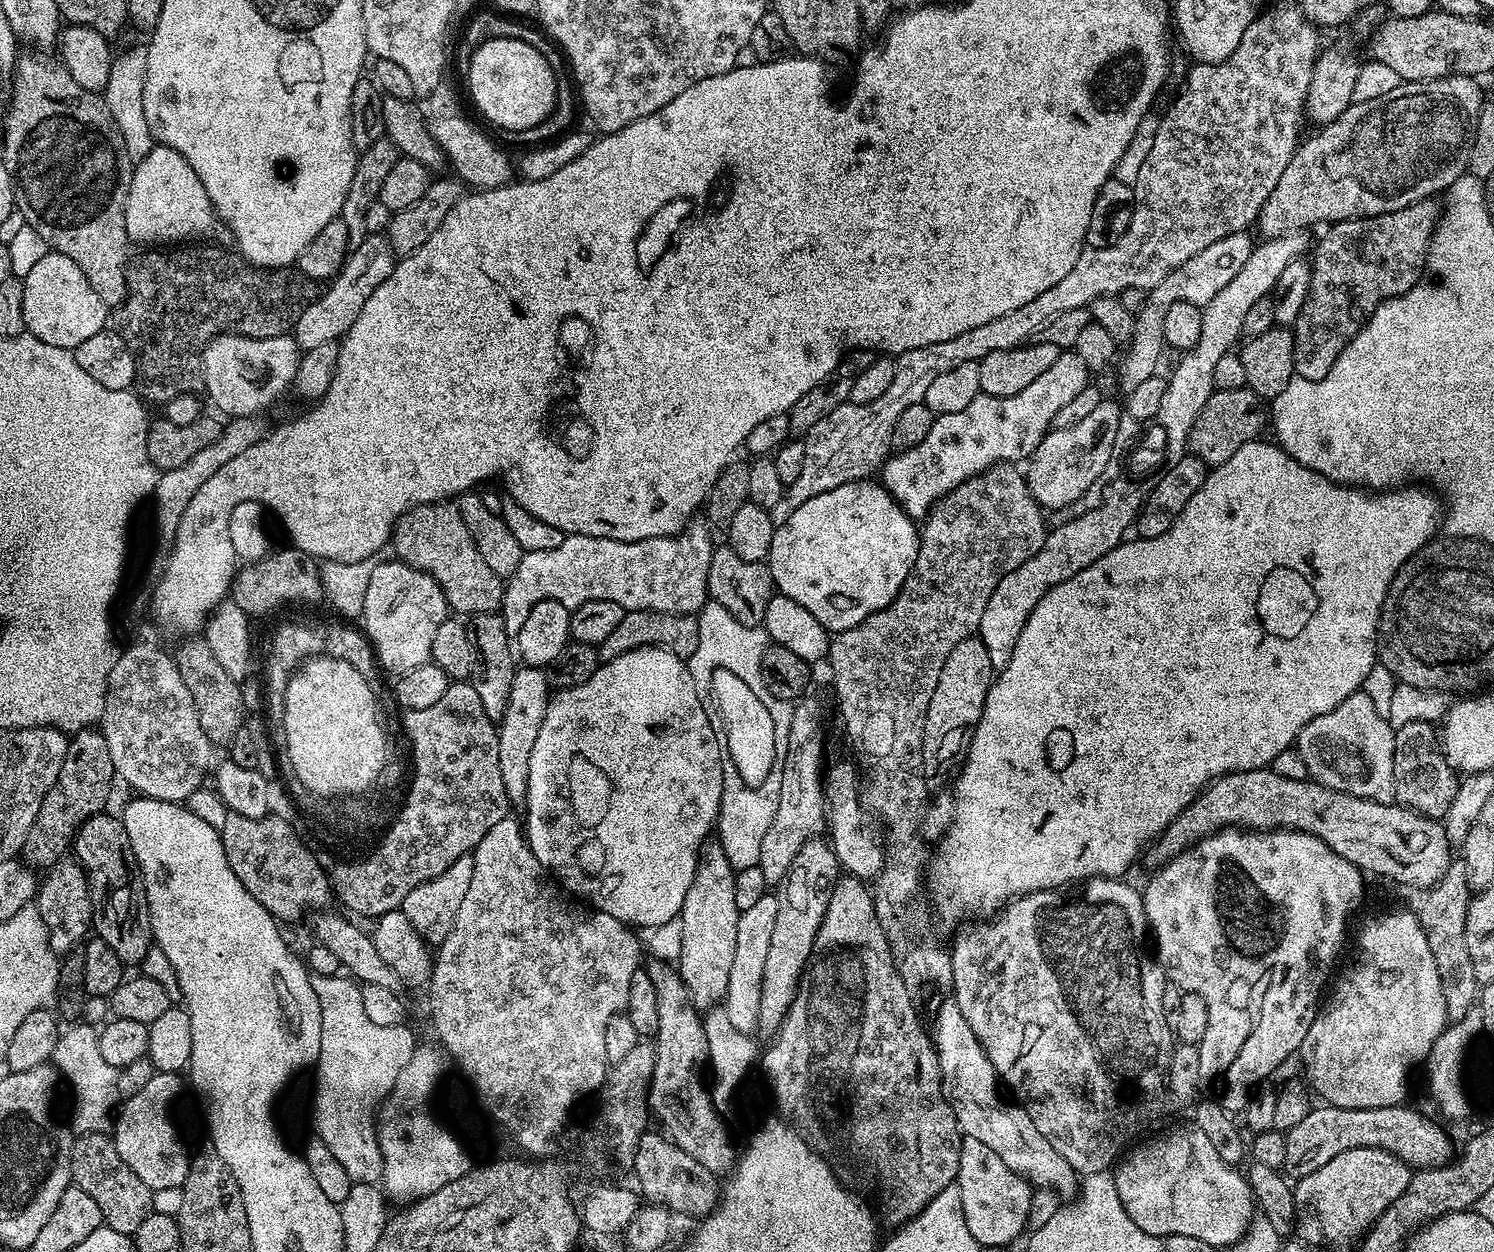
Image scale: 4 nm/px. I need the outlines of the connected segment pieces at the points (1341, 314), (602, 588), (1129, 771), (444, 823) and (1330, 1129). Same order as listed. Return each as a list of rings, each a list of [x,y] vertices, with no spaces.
[[[1429,198],[1386,214],[1357,220],[1337,220],[1327,229],[1329,232],[1321,238],[1316,253],[1315,248],[1311,253],[1310,290],[1306,294],[1305,304],[1302,305],[1302,314],[1298,314],[1292,328],[1296,375],[1307,380],[1326,378],[1338,354],[1342,354],[1344,347],[1352,341],[1354,334],[1361,324],[1370,318],[1370,314],[1374,314],[1378,305],[1392,296],[1406,294],[1420,281],[1424,274],[1424,265],[1428,262],[1428,247],[1442,215],[1441,205],[1436,205],[1436,202],[1435,199]]]
[[[689,523],[678,536],[659,536],[638,542],[618,542],[614,538],[565,535],[564,541],[554,550],[526,552],[518,570],[507,577],[504,586],[504,600],[500,603],[499,614],[506,622],[509,637],[515,638],[518,630],[526,623],[530,610],[543,600],[560,600],[569,610],[582,606],[582,602],[605,600],[618,602],[630,612],[678,612],[696,614],[708,603],[708,579],[712,565],[713,533],[707,523]]]
[[[1257,438],[1246,442],[1246,446],[1238,446],[1238,450],[1234,450],[1231,458],[1226,458],[1226,462],[1222,462],[1217,468],[1209,471],[1206,482],[1202,482],[1198,494],[1194,494],[1194,498],[1190,498],[1190,502],[1186,502],[1186,510],[1182,510],[1182,514],[1178,514],[1178,518],[1170,526],[1170,530],[1166,530],[1166,534],[1158,534],[1158,538],[1125,539],[1116,548],[1106,553],[1104,557],[1098,558],[1094,565],[1094,570],[1074,574],[1073,577],[1067,580],[1067,588],[1065,588],[1064,584],[1058,584],[1050,589],[1034,606],[1033,612],[1026,620],[1025,626],[1022,627],[1021,634],[1018,635],[1017,645],[1014,646],[1010,660],[1006,662],[1004,668],[999,669],[998,675],[993,679],[990,690],[986,694],[982,718],[974,730],[974,738],[968,747],[968,756],[964,759],[964,763],[955,777],[955,780],[957,779],[956,792],[954,791],[956,813],[952,819],[952,825],[949,826],[948,831],[944,833],[939,841],[938,847],[940,849],[937,852],[935,849],[934,855],[931,857],[926,869],[926,892],[927,895],[929,892],[936,899],[936,904],[940,907],[941,918],[948,924],[956,924],[964,915],[980,918],[985,914],[995,914],[1008,901],[1014,900],[1018,896],[1025,896],[1031,892],[1060,890],[1065,887],[1063,884],[1072,884],[1075,880],[1087,882],[1097,876],[1109,878],[1123,877],[1125,875],[1123,872],[1139,856],[1141,859],[1145,849],[1167,830],[1170,822],[1174,822],[1178,818],[1178,814],[1182,810],[1186,810],[1186,806],[1190,806],[1190,802],[1194,797],[1199,796],[1213,780],[1217,780],[1219,776],[1225,776],[1226,774],[1249,772],[1250,770],[1271,766],[1274,758],[1278,758],[1278,754],[1282,754],[1282,750],[1295,745],[1298,734],[1302,730],[1302,726],[1306,726],[1306,722],[1318,718],[1318,714],[1326,714],[1330,710],[1334,710],[1334,706],[1346,702],[1346,698],[1350,698],[1350,694],[1361,691],[1365,687],[1364,683],[1367,682],[1368,675],[1372,672],[1372,667],[1377,667],[1378,664],[1380,611],[1382,610],[1382,602],[1388,593],[1390,582],[1396,576],[1396,571],[1418,549],[1424,547],[1429,540],[1437,535],[1436,524],[1438,528],[1438,521],[1441,519],[1441,516],[1441,501],[1427,487],[1401,486],[1391,490],[1365,490],[1359,486],[1337,484],[1335,480],[1326,478],[1322,474],[1302,466],[1294,458],[1290,458],[1290,454],[1286,454],[1279,444],[1275,442],[1267,444],[1264,438]]]
[[[471,682],[449,683],[446,694],[442,694],[442,699],[434,702],[434,706],[426,706],[426,710],[407,710],[403,715],[404,728],[412,743],[412,764],[410,783],[396,819],[384,832],[379,841],[381,844],[365,860],[352,860],[349,864],[336,864],[330,868],[335,899],[341,900],[349,913],[357,912],[360,916],[378,918],[397,911],[414,886],[450,870],[458,858],[475,850],[490,826],[510,816],[506,782],[502,782],[502,770],[498,767],[498,728],[486,714],[482,698],[478,698],[478,690],[474,690]]]
[[[1333,1104],[1313,1107],[1312,1112],[1298,1122],[1298,1126],[1287,1129],[1283,1171],[1292,1178],[1314,1174],[1318,1166],[1326,1166],[1330,1158],[1338,1158],[1338,1154],[1346,1154],[1346,1150],[1369,1148],[1386,1150],[1416,1170],[1441,1168],[1443,1164],[1450,1163],[1454,1159],[1454,1148],[1452,1152],[1452,1140],[1443,1128],[1445,1125],[1435,1124],[1418,1109],[1408,1107],[1404,1104],[1366,1110],[1346,1110]]]

